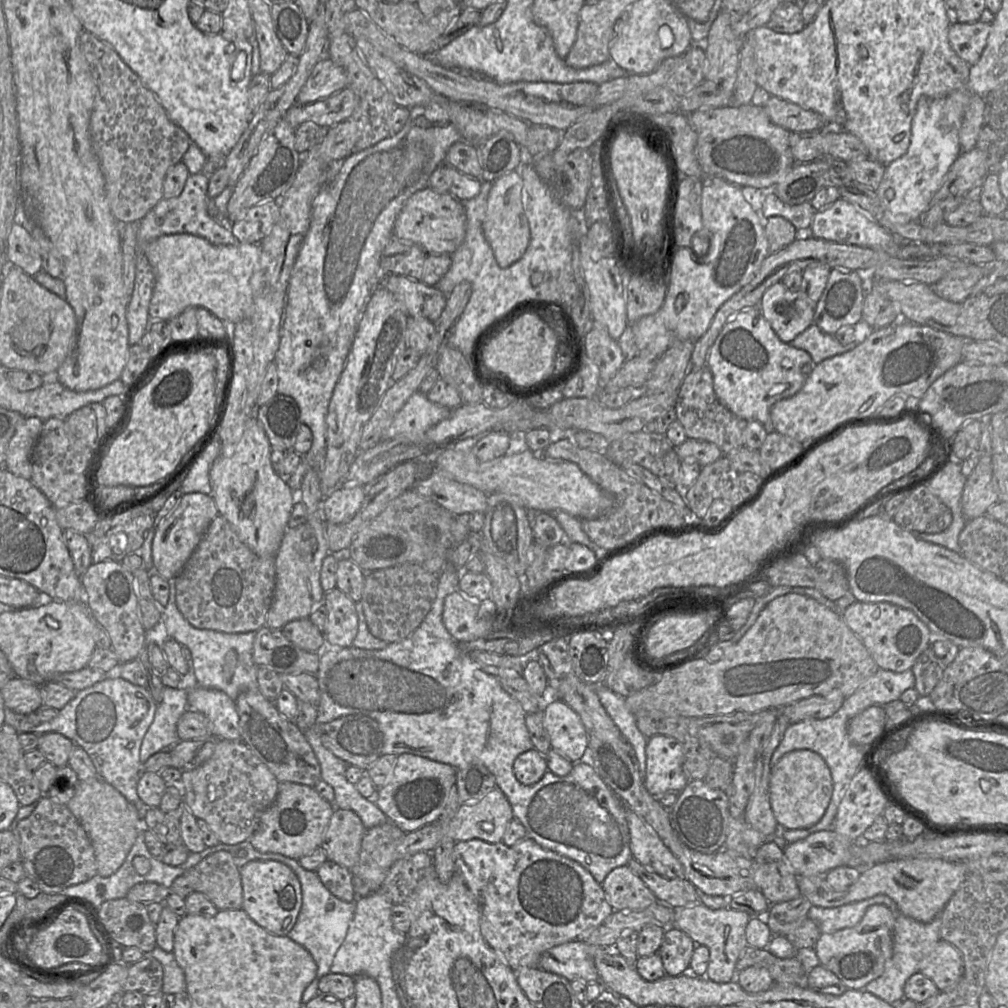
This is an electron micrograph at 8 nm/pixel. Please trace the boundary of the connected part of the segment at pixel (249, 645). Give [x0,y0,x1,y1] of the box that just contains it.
[162,582,258,700]

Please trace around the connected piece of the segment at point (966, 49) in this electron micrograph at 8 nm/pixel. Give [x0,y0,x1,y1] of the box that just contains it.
[948,22,991,66]

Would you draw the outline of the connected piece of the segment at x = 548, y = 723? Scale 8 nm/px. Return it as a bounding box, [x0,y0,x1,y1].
[543,699,589,763]

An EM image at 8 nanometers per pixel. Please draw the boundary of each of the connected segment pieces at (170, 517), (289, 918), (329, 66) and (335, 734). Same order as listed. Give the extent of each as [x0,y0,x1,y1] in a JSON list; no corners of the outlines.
[[153,493,218,580],[240,860,301,936],[297,58,347,105],[315,715,383,770]]

